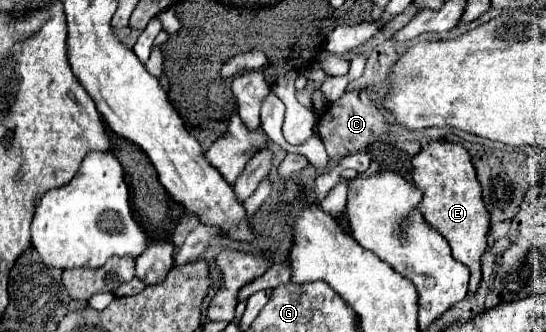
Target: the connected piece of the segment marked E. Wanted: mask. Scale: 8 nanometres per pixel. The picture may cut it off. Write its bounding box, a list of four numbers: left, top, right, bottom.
[413,142,489,292]

